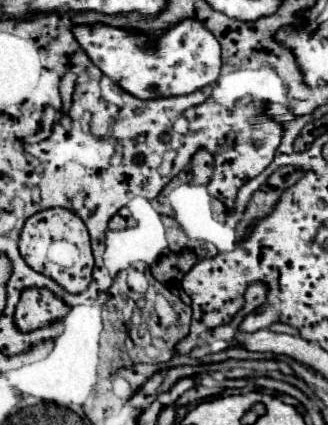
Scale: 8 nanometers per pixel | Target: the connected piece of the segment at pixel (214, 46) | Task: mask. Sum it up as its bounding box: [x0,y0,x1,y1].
[76,21,220,99]

